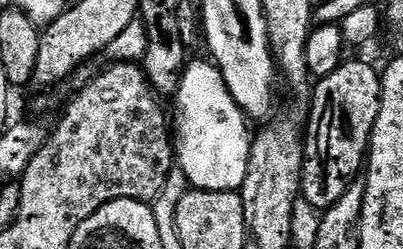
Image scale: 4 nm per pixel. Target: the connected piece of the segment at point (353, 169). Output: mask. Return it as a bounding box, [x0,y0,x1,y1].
[302,61,382,212]

